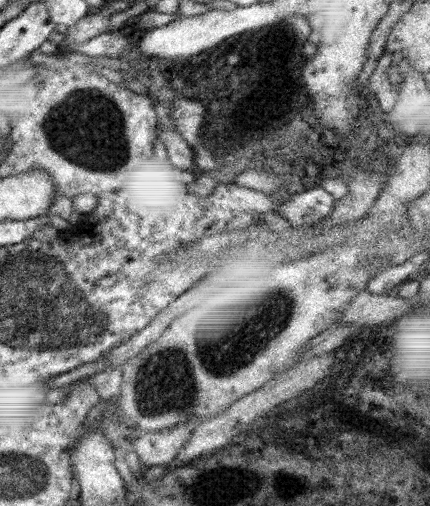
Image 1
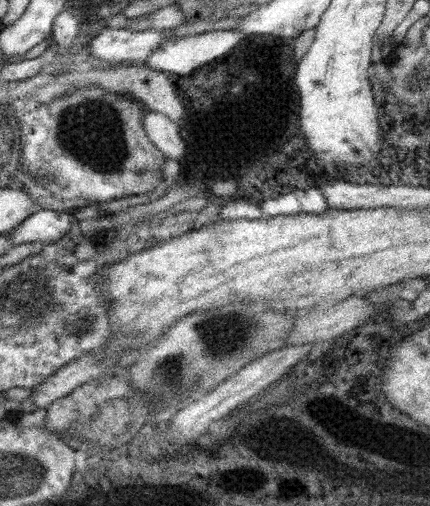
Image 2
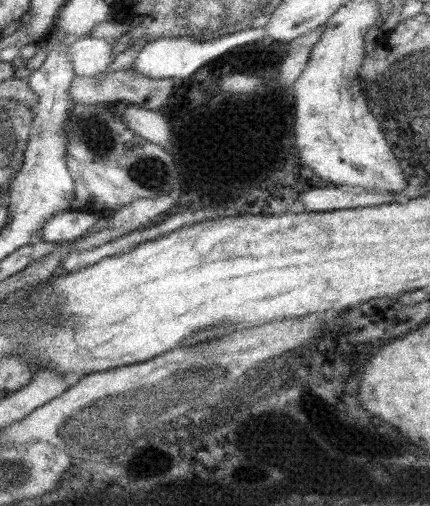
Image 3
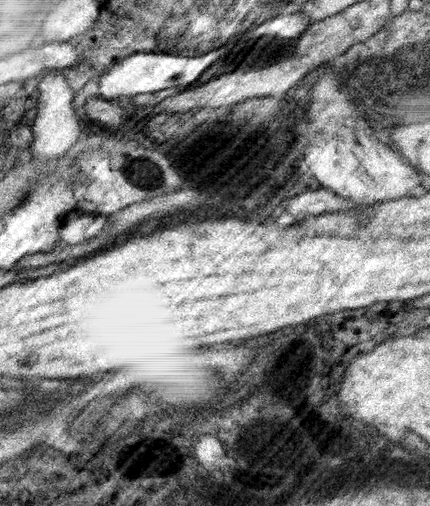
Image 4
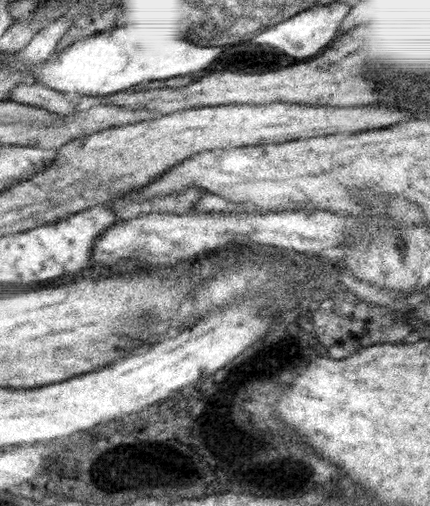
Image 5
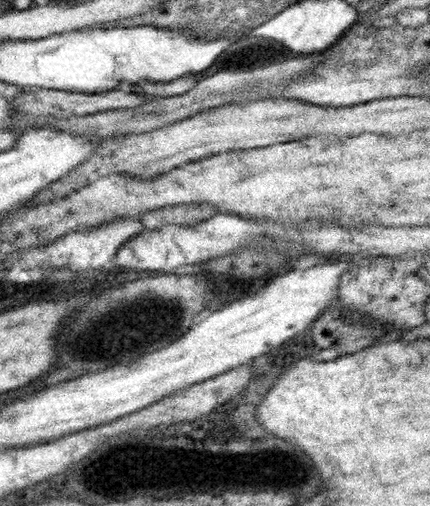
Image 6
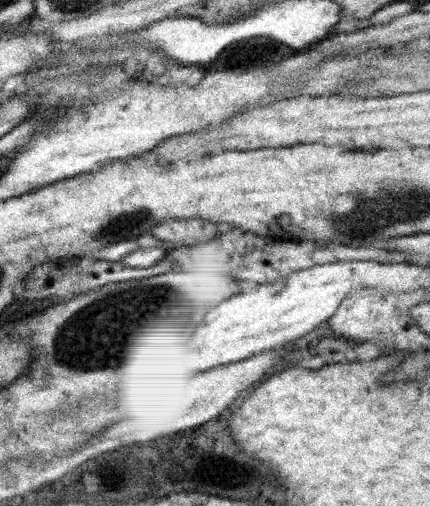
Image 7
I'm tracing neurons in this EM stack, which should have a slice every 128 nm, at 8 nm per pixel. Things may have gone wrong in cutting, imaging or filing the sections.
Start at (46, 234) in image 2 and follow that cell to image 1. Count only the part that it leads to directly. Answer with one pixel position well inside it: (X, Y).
(8, 233)

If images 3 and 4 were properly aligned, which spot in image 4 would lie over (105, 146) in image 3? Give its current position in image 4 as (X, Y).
(100, 146)

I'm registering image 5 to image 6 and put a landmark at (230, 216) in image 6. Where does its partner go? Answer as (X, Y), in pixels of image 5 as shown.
(226, 213)

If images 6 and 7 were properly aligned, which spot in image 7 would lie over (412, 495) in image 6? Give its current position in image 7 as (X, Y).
(413, 504)

